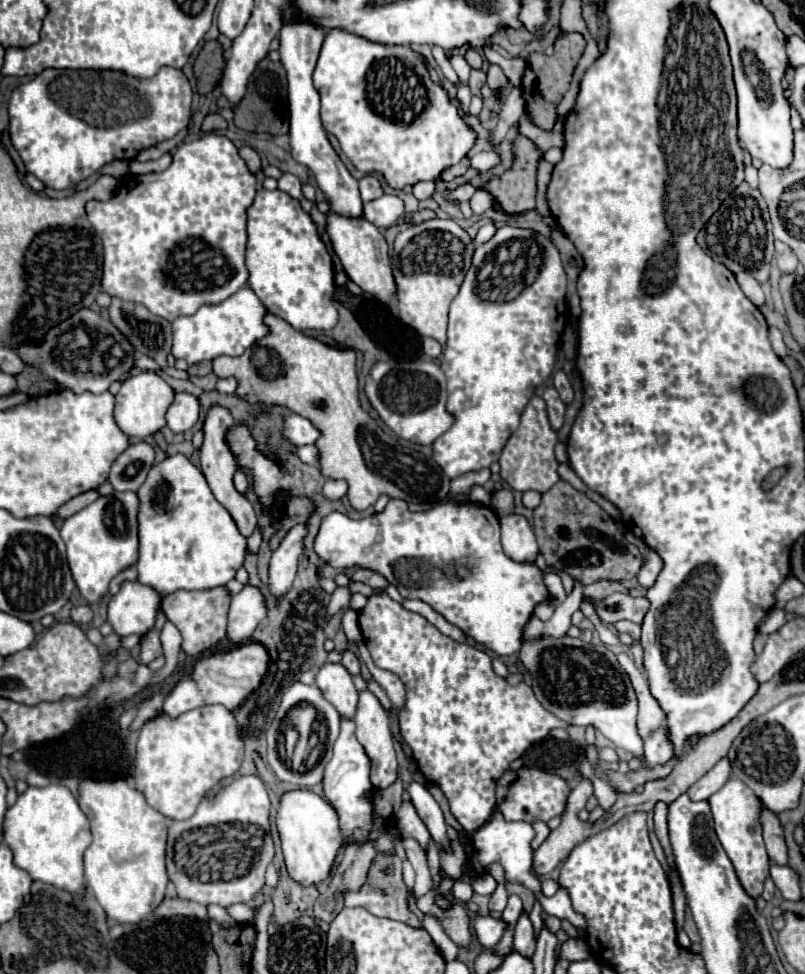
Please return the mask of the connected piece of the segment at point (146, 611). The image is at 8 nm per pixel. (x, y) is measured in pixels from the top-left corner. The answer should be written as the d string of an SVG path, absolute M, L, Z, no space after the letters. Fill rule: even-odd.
M123 582L119 594L109 602L107 622L115 634L125 638L131 634L145 634L153 628L161 596L139 582Z

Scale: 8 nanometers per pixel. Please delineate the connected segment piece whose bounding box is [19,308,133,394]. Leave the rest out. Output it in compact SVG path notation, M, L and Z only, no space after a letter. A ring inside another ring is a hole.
M85 308L85 310L77 312L75 316L71 316L67 322L53 328L39 348L37 346L21 346L19 356L23 358L25 364L37 368L39 372L47 374L55 382L65 384L69 390L73 390L77 394L85 392L85 390L101 394L109 388L111 382L119 380L123 372L131 370L133 348L129 346L127 338L111 324L111 320ZM77 328L85 330L85 334L89 336L89 344L75 344Z

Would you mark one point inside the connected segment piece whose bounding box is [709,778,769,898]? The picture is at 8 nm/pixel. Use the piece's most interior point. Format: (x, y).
(735, 809)

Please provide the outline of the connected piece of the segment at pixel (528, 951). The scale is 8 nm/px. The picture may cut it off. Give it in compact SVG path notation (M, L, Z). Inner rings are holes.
M523 912L517 926L515 926L515 940L513 946L519 954L523 954L525 958L531 958L531 954L535 952L535 936L533 936L533 926L529 916Z

